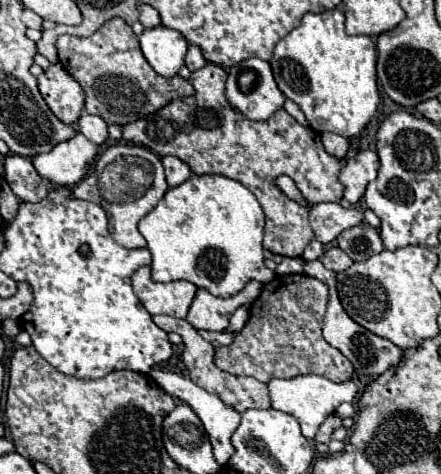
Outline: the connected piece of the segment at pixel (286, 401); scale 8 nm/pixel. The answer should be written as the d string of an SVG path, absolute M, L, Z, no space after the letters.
M306 374L306 376L296 376L296 378L288 378L288 380L280 380L280 378L274 378L270 380L268 384L270 388L270 400L272 400L272 408L274 410L280 410L280 412L286 412L286 414L292 414L298 422L300 422L300 428L302 428L302 434L312 440L320 428L320 424L336 412L336 408L342 404L342 402L352 402L356 398L356 392L358 388L354 386L354 382L332 382L324 376L316 376L316 374Z

